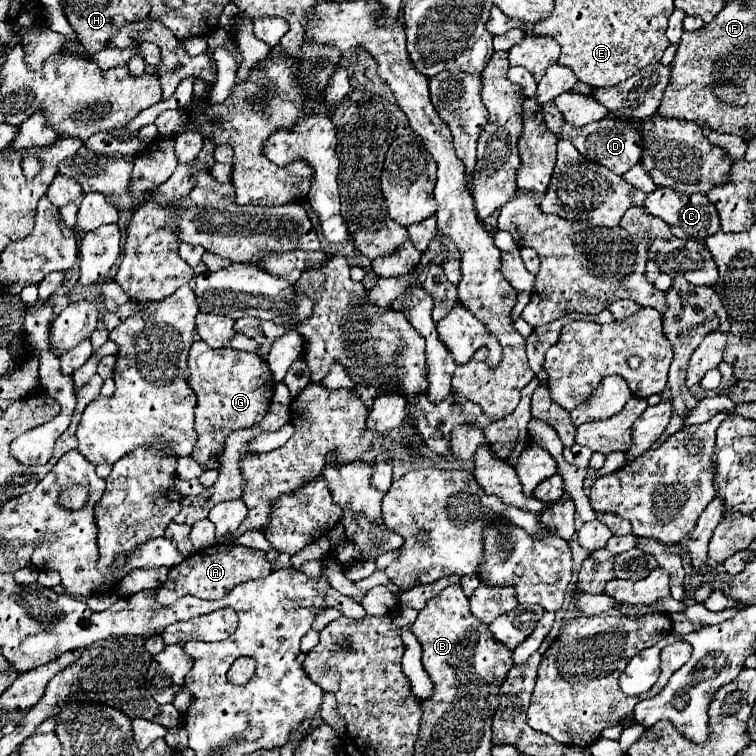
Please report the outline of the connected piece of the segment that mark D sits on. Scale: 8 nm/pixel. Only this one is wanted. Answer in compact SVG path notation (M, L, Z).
M602 119L602 121L586 125L586 127L572 127L566 123L560 131L560 137L572 141L572 145L580 151L580 155L608 167L616 175L624 175L628 169L632 169L640 161L640 153L642 153L640 127L626 125L620 119Z

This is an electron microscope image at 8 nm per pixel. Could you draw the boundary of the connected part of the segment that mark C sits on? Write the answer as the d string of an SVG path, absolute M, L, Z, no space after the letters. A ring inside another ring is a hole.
M658 187L654 193L650 193L646 197L644 207L650 215L664 219L670 225L670 231L678 239L696 239L702 243L706 237L720 231L718 213L706 195L676 195L676 191L670 191L666 187Z

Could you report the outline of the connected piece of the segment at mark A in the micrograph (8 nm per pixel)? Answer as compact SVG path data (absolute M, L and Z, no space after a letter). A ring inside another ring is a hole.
M212 545L210 549L190 555L180 565L172 567L168 573L168 579L156 593L156 601L162 605L170 605L184 595L194 595L200 599L222 599L224 595L228 595L228 591L232 591L232 587L244 581L260 579L270 571L272 571L272 565L266 559L264 551L248 549L242 545Z

